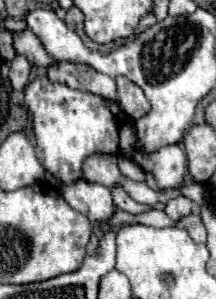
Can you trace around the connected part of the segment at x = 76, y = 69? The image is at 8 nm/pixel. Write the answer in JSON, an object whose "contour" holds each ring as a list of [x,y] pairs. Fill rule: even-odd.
{"contour":[[[57,62],[49,68],[51,80],[61,80],[69,84],[69,88],[81,88],[85,92],[99,94],[107,100],[115,100],[115,78],[99,74],[89,64],[73,64],[73,62]]]}

